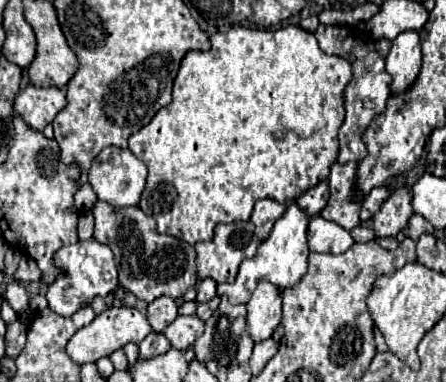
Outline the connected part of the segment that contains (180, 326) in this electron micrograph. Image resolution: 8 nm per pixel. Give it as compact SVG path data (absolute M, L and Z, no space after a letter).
M181 315L163 331L163 335L169 339L171 347L185 351L195 343L201 331L203 331L203 321L197 319L197 315L191 315L191 317Z

